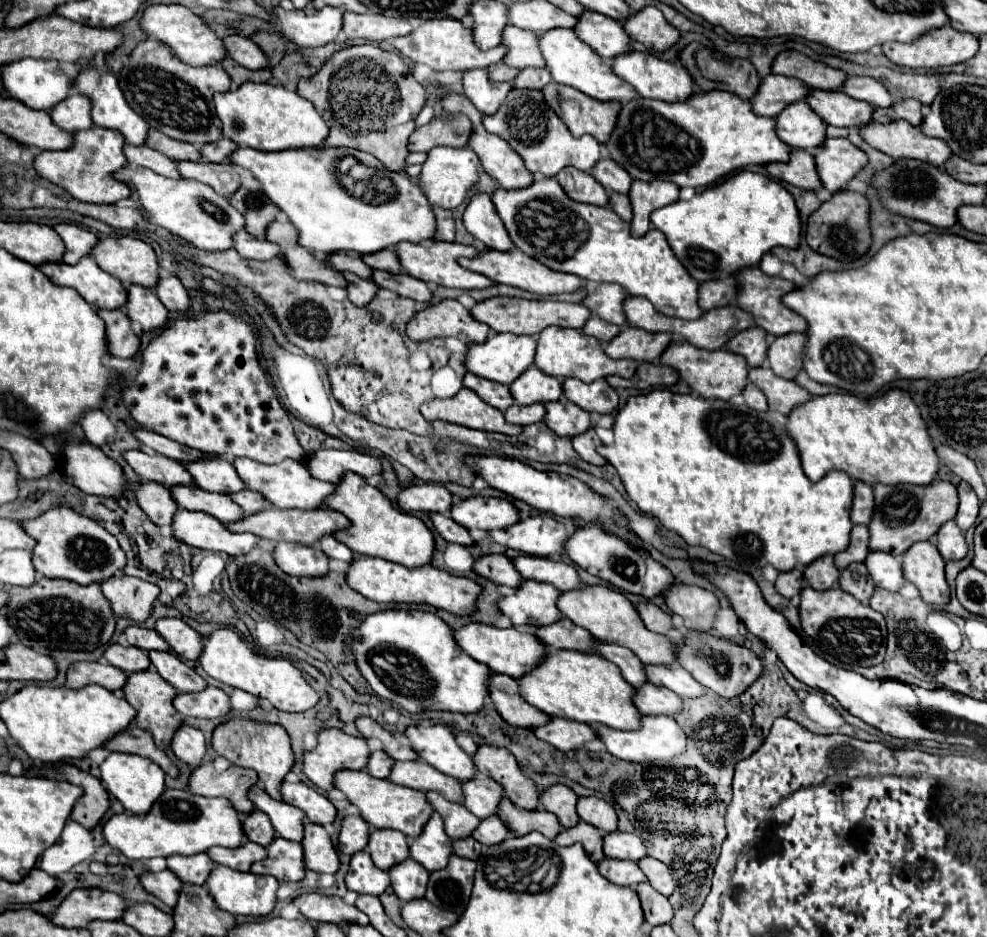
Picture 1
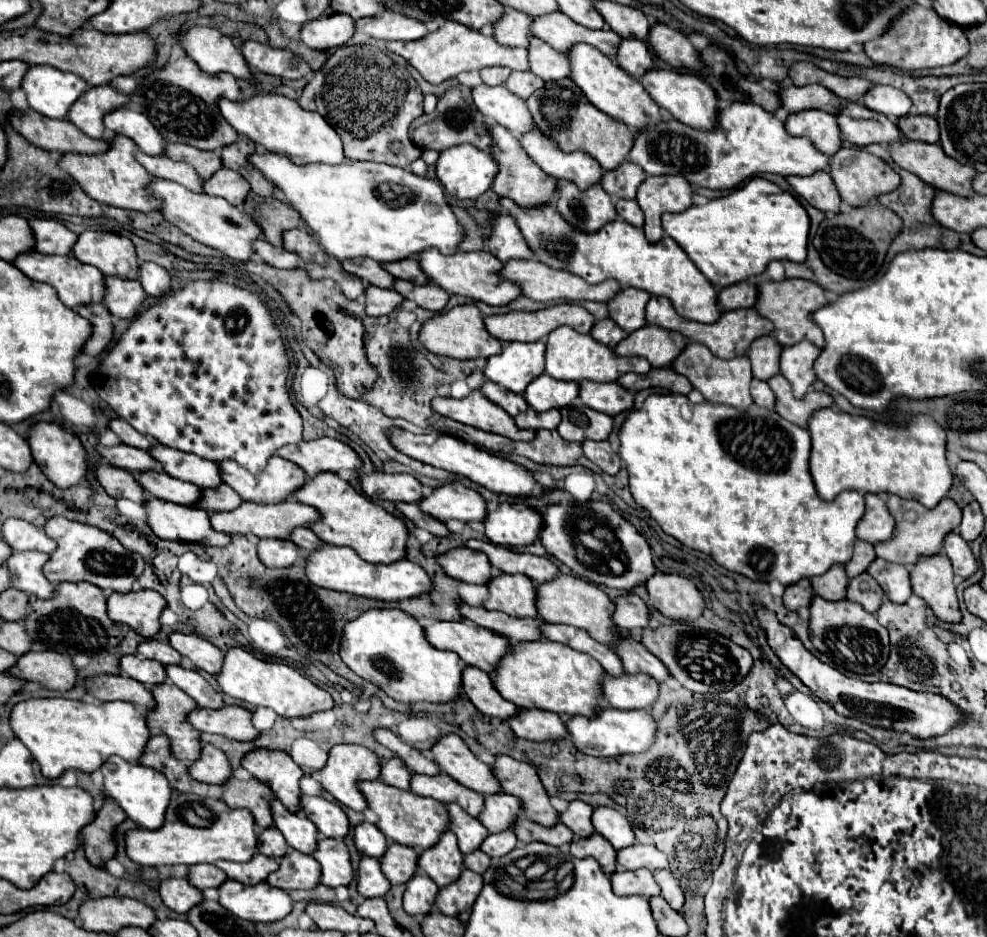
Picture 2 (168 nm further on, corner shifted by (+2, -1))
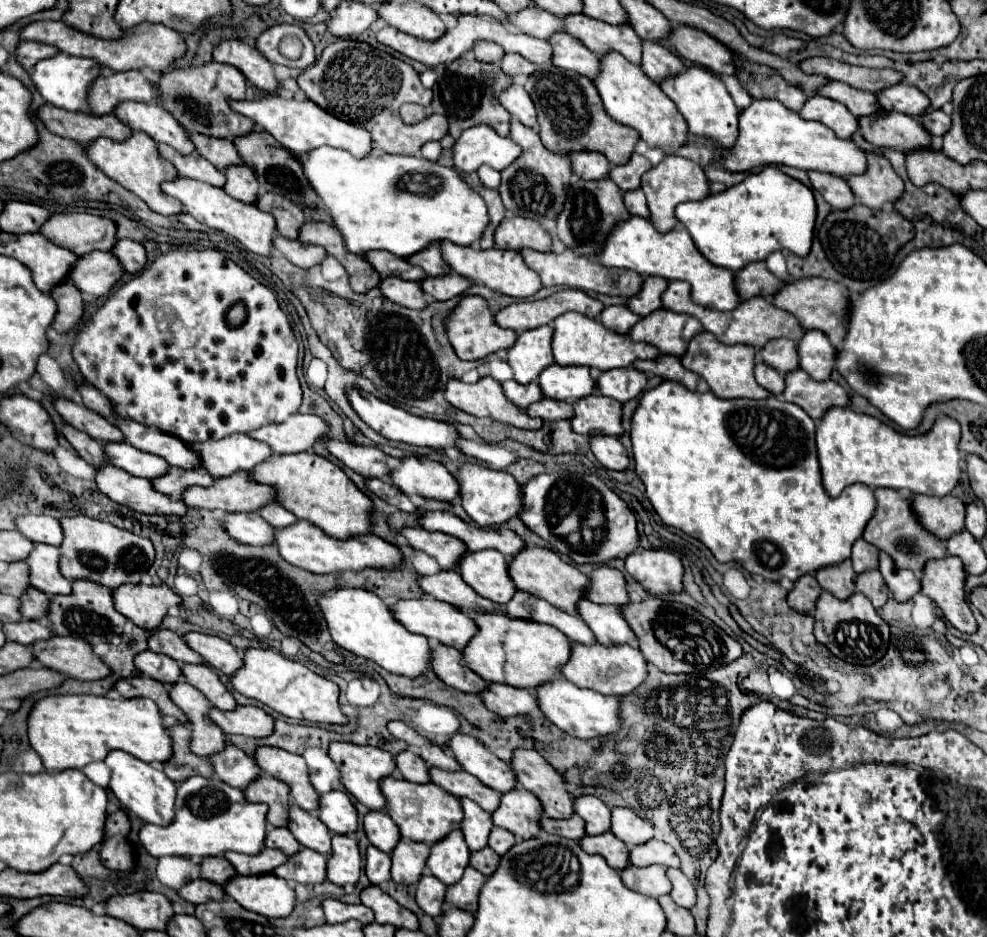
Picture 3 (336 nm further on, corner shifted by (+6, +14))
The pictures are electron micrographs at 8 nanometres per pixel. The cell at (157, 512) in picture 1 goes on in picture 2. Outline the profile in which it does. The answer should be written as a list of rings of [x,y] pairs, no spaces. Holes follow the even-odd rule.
[[[99,465],[97,467],[97,479],[99,483],[105,487],[105,491],[115,497],[115,499],[131,499],[139,505],[147,503],[147,495],[145,489],[135,481],[135,475],[125,471],[125,469],[117,469],[113,465]]]

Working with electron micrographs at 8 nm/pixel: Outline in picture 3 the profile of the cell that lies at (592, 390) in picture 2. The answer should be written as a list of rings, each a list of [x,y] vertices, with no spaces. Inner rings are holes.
[[[629,366],[601,372],[601,376],[597,378],[597,392],[619,402],[629,402],[637,398],[639,392],[645,390],[645,384],[647,384],[645,372]]]

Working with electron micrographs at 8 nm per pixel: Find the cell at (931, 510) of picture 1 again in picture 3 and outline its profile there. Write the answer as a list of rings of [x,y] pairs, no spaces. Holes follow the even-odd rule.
[[[909,496],[919,522],[929,528],[935,536],[947,540],[957,532],[965,530],[965,504],[955,496],[935,498],[935,496]]]

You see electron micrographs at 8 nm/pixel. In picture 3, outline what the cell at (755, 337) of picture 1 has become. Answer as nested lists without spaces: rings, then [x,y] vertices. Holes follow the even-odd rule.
[[[777,338],[771,340],[765,348],[759,350],[765,364],[771,364],[779,372],[793,372],[799,368],[799,356],[797,356],[797,344],[795,340]]]

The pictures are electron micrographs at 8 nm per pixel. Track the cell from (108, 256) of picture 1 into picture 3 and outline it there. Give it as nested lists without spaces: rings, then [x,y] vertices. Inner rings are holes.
[[[51,214],[49,220],[39,230],[49,242],[55,246],[67,248],[77,256],[83,256],[93,250],[111,250],[115,244],[115,224],[109,218],[93,216],[93,214]]]

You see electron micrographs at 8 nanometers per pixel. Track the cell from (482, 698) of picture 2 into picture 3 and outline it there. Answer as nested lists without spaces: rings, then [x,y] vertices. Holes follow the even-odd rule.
[[[437,644],[435,648],[431,648],[431,668],[439,680],[461,692],[479,694],[487,686],[483,678],[461,664],[461,652],[445,644]]]

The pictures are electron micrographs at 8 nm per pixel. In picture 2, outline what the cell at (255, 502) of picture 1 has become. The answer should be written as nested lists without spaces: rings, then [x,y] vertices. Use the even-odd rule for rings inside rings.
[[[223,483],[215,489],[205,489],[203,499],[197,507],[205,511],[233,511],[241,505],[241,501],[243,499],[229,485]]]

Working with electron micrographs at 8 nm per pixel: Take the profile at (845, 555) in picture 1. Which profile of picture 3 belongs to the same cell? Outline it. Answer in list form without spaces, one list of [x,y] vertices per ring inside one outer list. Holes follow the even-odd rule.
[[[863,538],[857,540],[853,544],[853,554],[851,554],[851,562],[857,574],[879,568],[879,550],[873,548],[873,544],[865,542]]]

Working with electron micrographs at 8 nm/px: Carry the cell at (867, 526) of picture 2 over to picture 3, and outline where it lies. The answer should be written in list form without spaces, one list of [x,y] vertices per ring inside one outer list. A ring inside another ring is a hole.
[[[877,488],[875,500],[877,500],[877,512],[875,512],[873,520],[867,524],[863,538],[869,544],[873,544],[875,548],[879,548],[881,552],[889,554],[893,558],[893,562],[897,564],[897,568],[909,568],[915,574],[919,574],[919,572],[923,572],[923,568],[929,560],[939,560],[939,558],[949,556],[945,540],[927,532],[919,524],[915,512],[911,508],[911,502],[907,500],[907,494],[901,496],[901,492],[897,492],[893,488]]]

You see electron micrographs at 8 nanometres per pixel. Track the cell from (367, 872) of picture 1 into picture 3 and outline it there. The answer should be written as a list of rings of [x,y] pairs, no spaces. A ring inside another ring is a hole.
[[[369,846],[365,860],[365,874],[371,884],[387,882],[391,878],[391,856],[375,846]]]

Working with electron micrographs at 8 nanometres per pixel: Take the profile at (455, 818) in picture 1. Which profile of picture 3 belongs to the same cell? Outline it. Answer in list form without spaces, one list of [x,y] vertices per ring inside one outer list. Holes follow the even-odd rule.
[[[461,798],[461,806],[463,806],[463,812],[465,812],[465,822],[463,822],[461,830],[465,834],[467,846],[473,852],[477,852],[477,850],[487,846],[489,832],[493,830],[491,814],[481,810],[479,804],[475,804],[473,800],[467,800],[467,798]]]

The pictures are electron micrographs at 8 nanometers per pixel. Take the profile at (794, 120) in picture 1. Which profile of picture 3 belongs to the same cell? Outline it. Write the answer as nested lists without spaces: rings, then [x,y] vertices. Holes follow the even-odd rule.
[[[813,96],[805,102],[805,106],[799,112],[805,120],[815,120],[831,128],[839,138],[851,138],[851,134],[859,128],[859,118],[853,116],[847,106],[825,98],[825,96]]]

